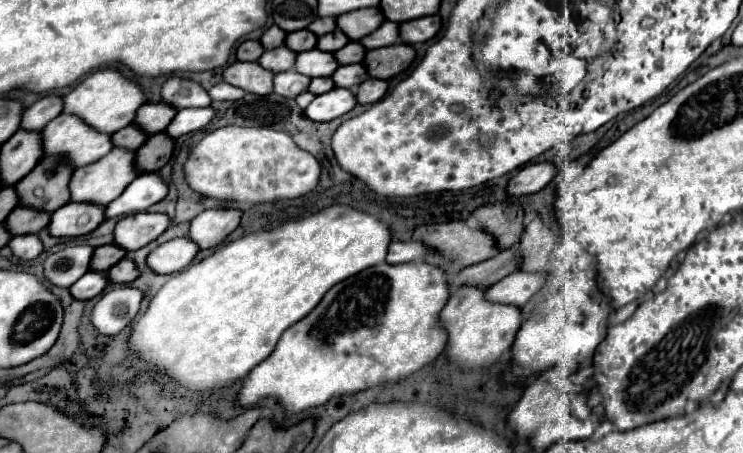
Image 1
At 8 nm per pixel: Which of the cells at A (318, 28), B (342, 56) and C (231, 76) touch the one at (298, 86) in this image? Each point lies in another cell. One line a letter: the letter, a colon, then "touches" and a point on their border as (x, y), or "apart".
A: apart
B: apart
C: touches (273, 83)

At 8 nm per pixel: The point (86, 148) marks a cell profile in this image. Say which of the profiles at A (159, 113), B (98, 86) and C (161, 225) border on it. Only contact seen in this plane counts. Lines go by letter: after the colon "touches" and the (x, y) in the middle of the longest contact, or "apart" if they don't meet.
A: apart
B: touches (87, 122)
C: apart

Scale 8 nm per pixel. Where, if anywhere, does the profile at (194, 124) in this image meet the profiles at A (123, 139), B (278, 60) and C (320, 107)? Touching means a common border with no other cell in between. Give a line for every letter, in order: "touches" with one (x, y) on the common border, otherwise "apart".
A: apart
B: apart
C: apart

